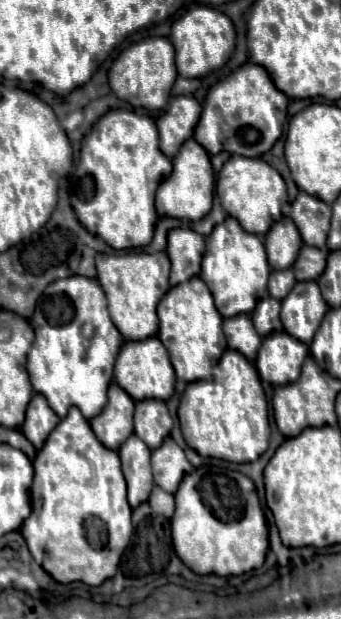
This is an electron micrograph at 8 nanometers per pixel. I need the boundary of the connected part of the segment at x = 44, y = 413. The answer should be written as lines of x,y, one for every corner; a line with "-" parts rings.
35,393
33,399
29,401
27,419
23,423
25,437
35,445
35,449
41,449
47,435
55,429
57,423
59,423
57,413
53,413
53,409
45,401
45,397
41,397
41,393

